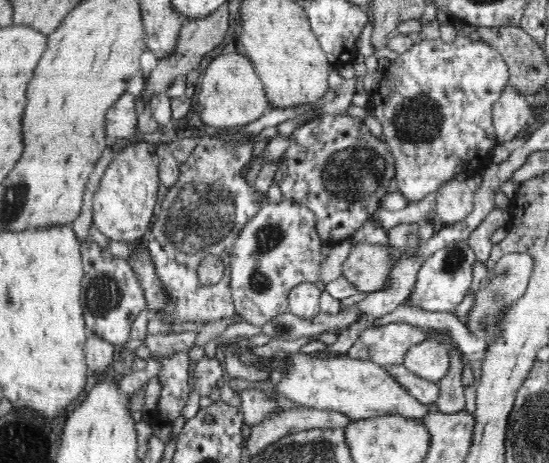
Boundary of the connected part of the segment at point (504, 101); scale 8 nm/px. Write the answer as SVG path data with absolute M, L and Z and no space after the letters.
M506 84L502 96L494 103L492 116L497 142L508 147L512 138L528 124L532 106L521 92Z

